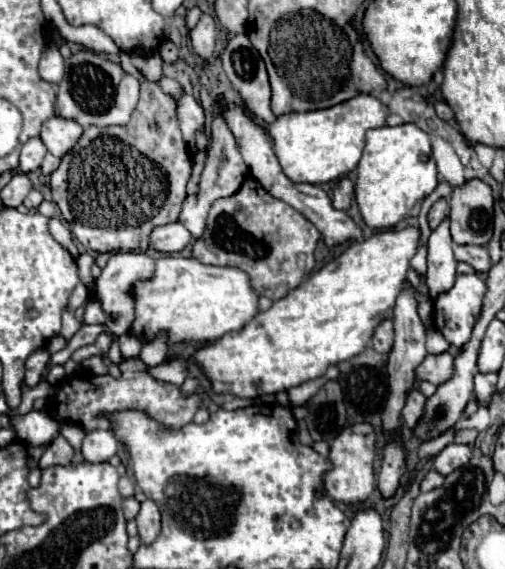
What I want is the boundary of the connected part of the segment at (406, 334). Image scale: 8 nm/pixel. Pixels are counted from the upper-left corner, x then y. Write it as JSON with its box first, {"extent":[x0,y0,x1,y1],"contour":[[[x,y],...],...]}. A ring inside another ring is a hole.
{"extent":[384,285,426,429],"contour":[[[406,285],[398,299],[396,299],[396,307],[394,307],[394,345],[390,349],[390,357],[388,357],[388,379],[390,379],[390,399],[388,405],[384,409],[384,429],[398,429],[402,423],[400,417],[400,409],[404,407],[404,393],[408,393],[408,389],[414,383],[414,369],[416,365],[420,365],[420,361],[426,355],[426,347],[424,347],[424,325],[420,321],[418,315],[418,301],[416,295],[412,291],[410,285]]]}

